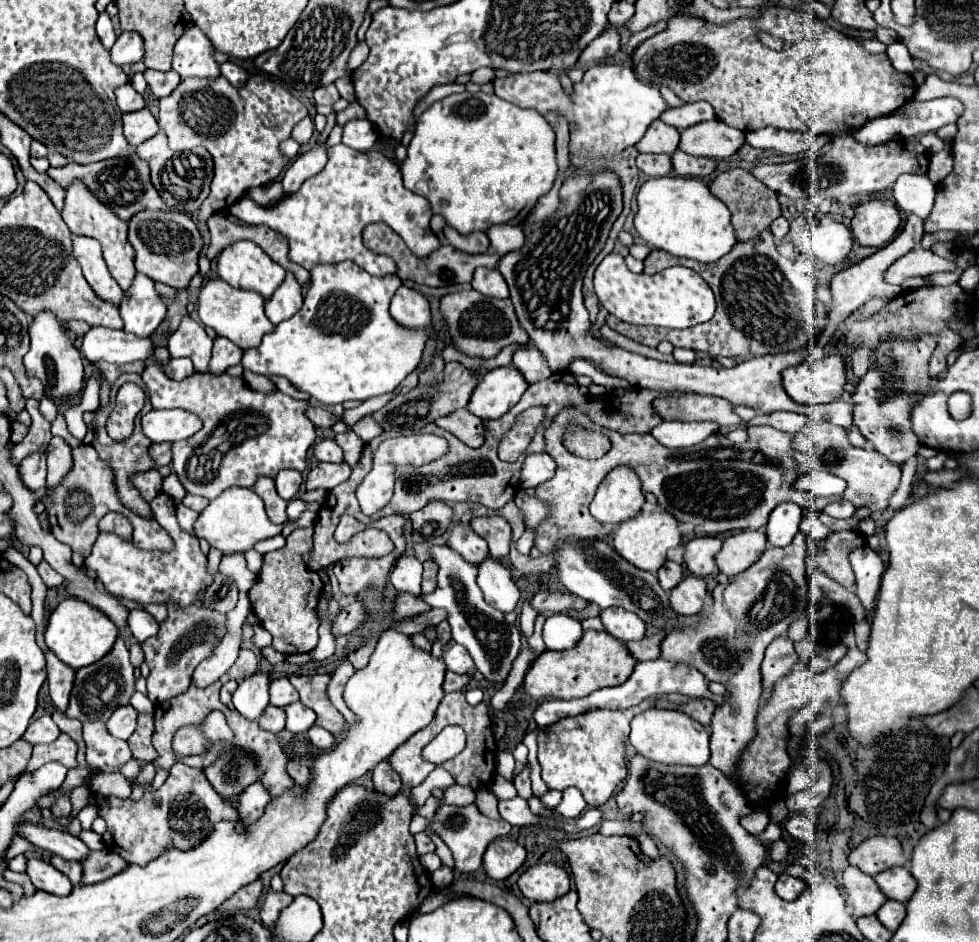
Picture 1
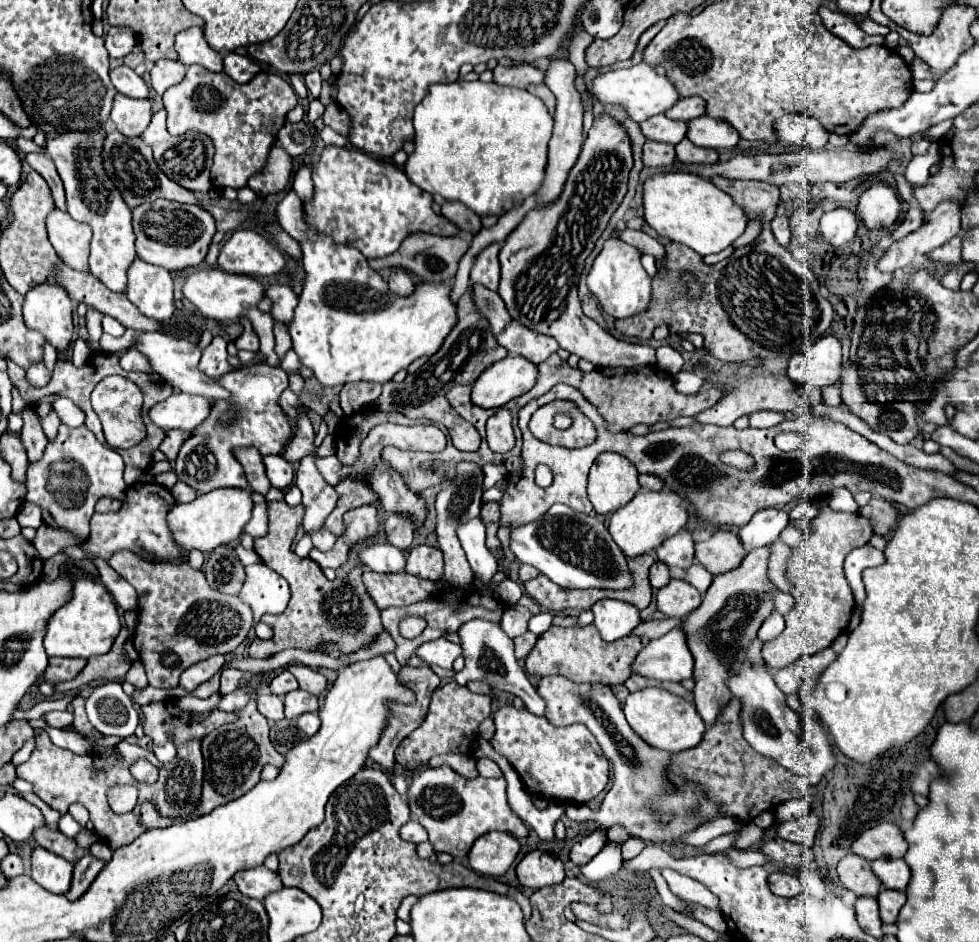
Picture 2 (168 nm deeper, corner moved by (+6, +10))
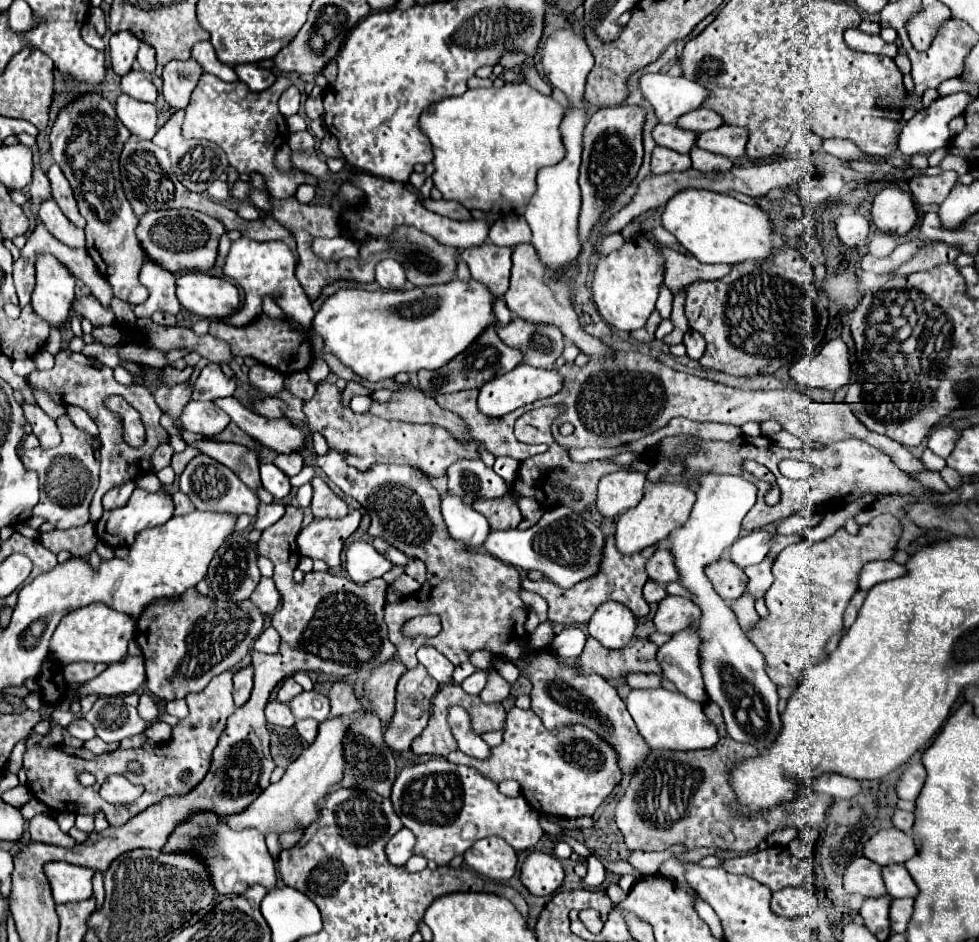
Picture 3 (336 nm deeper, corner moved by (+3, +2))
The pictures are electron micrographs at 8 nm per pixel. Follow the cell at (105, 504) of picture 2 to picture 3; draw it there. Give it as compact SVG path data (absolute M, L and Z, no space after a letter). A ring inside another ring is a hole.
M133 481L127 483L127 485L121 485L119 489L111 489L111 491L105 493L105 497L103 497L103 509L105 509L105 511L113 511L113 509L117 509L117 507L123 507L123 505L127 503L127 499L131 497L133 489L135 489L135 483L133 483Z

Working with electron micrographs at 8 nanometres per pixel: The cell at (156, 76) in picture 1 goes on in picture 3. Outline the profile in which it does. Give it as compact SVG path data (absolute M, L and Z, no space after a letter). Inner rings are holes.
M193 59L169 61L163 69L163 97L175 109L185 109L203 69Z

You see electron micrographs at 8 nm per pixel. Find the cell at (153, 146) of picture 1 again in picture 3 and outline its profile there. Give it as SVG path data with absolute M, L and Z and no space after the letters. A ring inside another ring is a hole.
M177 111L177 113L173 113L169 117L169 121L163 127L159 127L159 131L153 137L153 143L157 147L163 147L163 149L169 151L169 157L171 157L173 167L179 163L179 159L189 149L193 149L197 145L195 139L191 139L191 141L183 139L183 135L181 135L181 123L183 123L183 111Z

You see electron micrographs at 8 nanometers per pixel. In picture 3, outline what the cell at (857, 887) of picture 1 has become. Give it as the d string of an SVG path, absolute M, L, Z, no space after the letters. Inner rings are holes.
M857 857L845 869L843 889L847 893L859 893L863 897L883 897L887 893L881 877L881 867L865 857Z

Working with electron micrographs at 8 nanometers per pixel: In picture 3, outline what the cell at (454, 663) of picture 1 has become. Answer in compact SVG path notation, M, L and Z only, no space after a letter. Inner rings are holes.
M421 647L417 651L417 659L419 663L427 669L427 673L437 679L441 685L451 683L451 675L453 675L453 665L451 661L447 661L447 657L443 657L437 649L433 647Z

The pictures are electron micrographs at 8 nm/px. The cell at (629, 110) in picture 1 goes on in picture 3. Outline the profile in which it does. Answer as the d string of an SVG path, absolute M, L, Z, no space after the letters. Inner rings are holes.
M645 73L639 79L639 91L653 107L659 123L675 123L687 111L701 107L707 97L699 83L665 73Z

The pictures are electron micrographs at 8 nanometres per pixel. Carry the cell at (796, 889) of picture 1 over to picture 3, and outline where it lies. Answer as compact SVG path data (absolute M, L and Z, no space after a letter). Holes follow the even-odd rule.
M785 887L773 893L771 909L783 917L799 917L811 915L817 909L815 895L805 887Z

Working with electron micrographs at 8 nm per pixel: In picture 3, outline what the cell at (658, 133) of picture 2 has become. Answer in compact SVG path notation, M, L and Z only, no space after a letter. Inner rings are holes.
M655 125L653 139L661 147L673 149L677 153L689 153L689 149L695 145L697 135L693 131L685 131L677 125Z

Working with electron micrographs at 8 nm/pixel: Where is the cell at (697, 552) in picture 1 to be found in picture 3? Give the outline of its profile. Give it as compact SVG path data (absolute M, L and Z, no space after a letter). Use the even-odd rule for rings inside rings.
M659 547L651 557L651 563L647 563L647 573L649 573L649 579L661 585L667 585L669 581L677 581L679 569L675 565L673 553L667 547Z

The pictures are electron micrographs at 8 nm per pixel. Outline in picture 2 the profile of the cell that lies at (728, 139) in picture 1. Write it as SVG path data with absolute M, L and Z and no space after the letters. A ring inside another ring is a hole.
M708 115L696 117L688 123L688 135L694 145L708 149L728 149L738 143L738 131L720 119L712 119Z

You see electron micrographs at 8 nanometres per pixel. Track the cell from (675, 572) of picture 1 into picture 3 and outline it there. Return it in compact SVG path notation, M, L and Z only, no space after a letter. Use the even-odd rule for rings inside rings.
M647 581L643 587L643 595L645 595L647 603L659 603L667 595L667 591L665 591L665 585L659 585L655 581Z

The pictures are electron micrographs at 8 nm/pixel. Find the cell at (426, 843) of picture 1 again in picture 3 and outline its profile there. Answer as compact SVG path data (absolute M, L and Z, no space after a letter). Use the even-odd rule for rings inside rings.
M401 829L399 833L395 833L391 837L391 841L387 843L387 857L393 865L405 865L407 859L413 855L413 847L415 847L417 839L413 837L413 833L409 829Z

